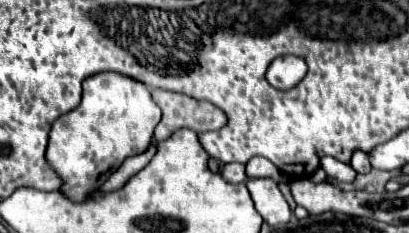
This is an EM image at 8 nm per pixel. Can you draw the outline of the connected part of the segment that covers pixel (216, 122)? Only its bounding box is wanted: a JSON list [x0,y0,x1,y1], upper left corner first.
[153,88,227,140]

